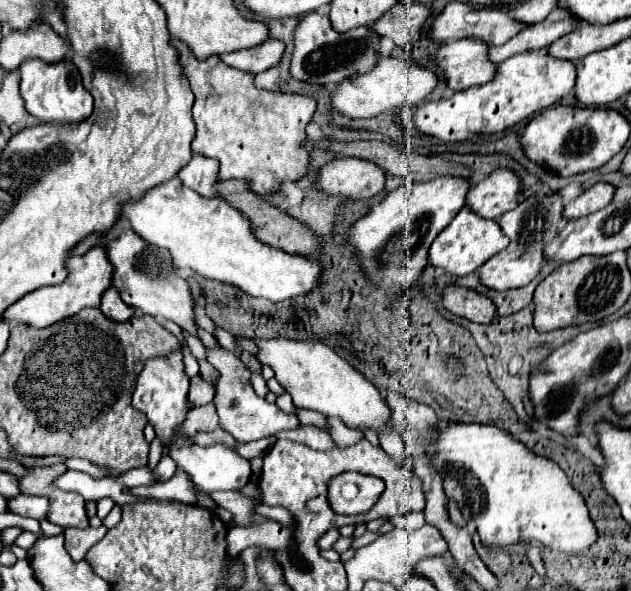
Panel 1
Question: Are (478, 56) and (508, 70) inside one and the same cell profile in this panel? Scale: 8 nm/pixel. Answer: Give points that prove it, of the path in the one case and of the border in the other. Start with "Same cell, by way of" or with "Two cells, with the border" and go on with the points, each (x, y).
Two cells, with the border (454, 92), (464, 91), (469, 87), (492, 81), (499, 70), (499, 64)

